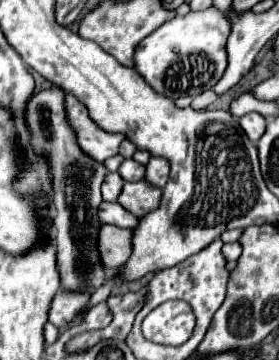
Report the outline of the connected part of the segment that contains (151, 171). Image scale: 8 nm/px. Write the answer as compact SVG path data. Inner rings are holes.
M150 157L146 165L146 181L150 181L156 187L164 187L166 179L170 179L170 163L166 163L166 159Z

